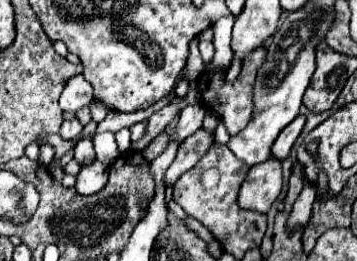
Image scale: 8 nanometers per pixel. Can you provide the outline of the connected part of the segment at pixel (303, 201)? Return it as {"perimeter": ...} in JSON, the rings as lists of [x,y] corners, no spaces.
{"perimeter":[[[304,185],[302,193],[298,195],[290,219],[288,219],[288,229],[296,229],[296,227],[306,227],[308,219],[310,219],[310,209],[312,209],[312,201],[316,199],[316,187],[314,185]]]}

